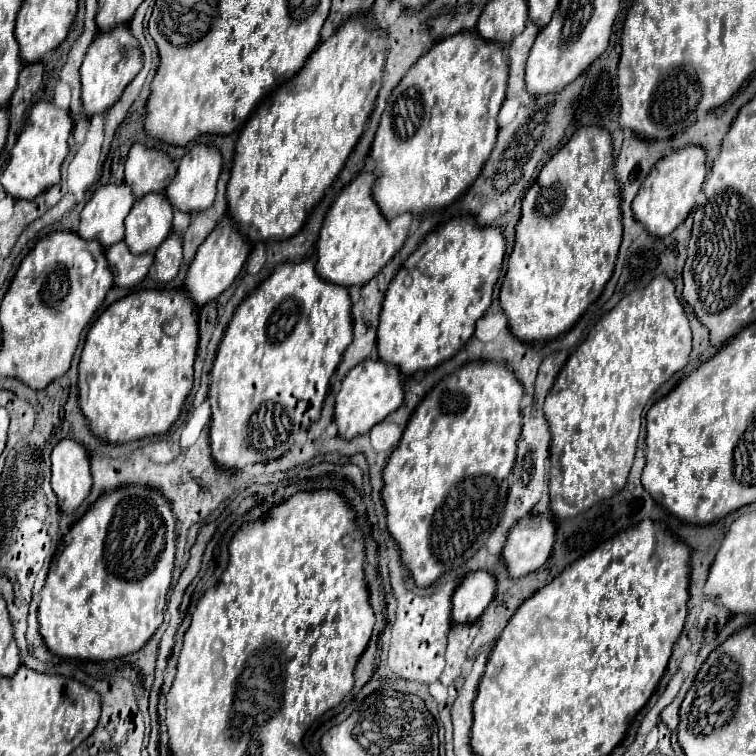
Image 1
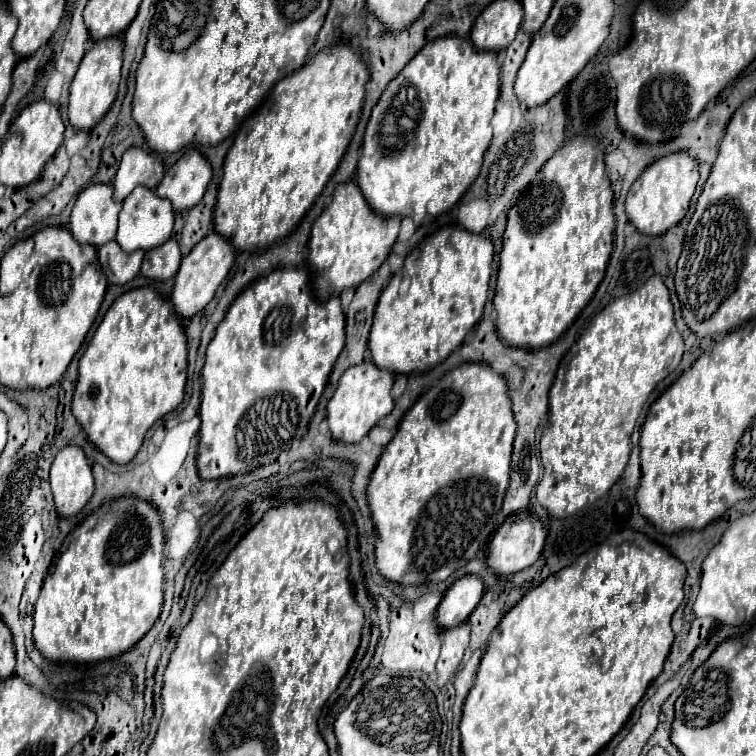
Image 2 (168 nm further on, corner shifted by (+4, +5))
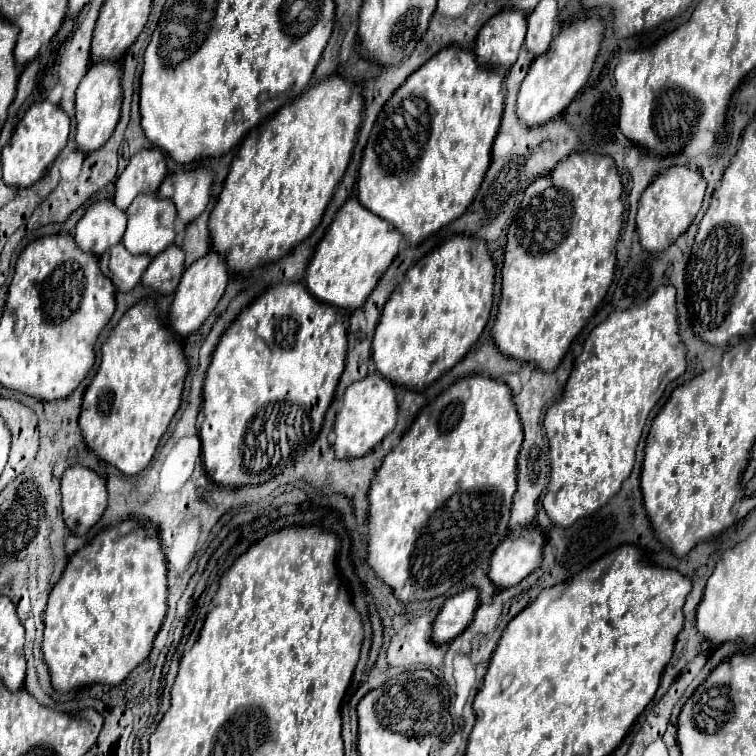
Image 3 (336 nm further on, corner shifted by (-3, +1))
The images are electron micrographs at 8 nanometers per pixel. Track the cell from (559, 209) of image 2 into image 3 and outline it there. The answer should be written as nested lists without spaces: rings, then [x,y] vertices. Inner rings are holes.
[[[591,152],[569,154],[549,176],[543,176],[525,190],[521,208],[507,232],[505,264],[501,272],[503,290],[493,326],[495,344],[505,356],[533,362],[543,370],[557,368],[613,280],[615,246],[623,226],[621,192],[623,186],[613,158]]]

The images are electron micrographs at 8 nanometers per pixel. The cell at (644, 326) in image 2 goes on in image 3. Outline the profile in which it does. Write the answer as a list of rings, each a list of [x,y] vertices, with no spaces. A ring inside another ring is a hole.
[[[671,284],[657,288],[657,292],[641,304],[611,312],[607,320],[587,336],[561,400],[547,410],[543,420],[551,458],[550,480],[543,508],[555,526],[569,528],[569,524],[593,514],[619,492],[623,480],[631,474],[635,464],[635,448],[645,420],[665,392],[667,384],[685,372],[685,356],[687,348],[679,336],[675,286]]]

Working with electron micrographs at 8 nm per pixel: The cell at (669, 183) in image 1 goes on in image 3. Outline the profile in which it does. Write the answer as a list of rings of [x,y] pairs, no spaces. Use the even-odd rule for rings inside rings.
[[[671,166],[663,174],[659,174],[641,194],[639,200],[639,240],[641,246],[649,252],[663,252],[667,246],[671,246],[693,222],[697,216],[703,196],[705,196],[705,178],[689,166]]]

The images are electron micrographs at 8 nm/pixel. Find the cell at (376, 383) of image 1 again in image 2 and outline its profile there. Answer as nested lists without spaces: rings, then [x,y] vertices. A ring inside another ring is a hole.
[[[364,362],[364,364],[348,368],[326,408],[328,410],[326,420],[328,420],[332,438],[344,444],[360,442],[370,432],[370,428],[378,424],[380,418],[392,412],[392,406],[394,406],[394,400],[390,396],[392,384],[394,384],[394,374],[380,370],[372,362]]]

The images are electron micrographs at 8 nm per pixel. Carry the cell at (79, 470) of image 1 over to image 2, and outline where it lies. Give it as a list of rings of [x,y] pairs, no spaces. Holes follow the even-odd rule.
[[[78,446],[62,448],[50,468],[56,512],[62,518],[78,514],[94,494],[92,468]]]

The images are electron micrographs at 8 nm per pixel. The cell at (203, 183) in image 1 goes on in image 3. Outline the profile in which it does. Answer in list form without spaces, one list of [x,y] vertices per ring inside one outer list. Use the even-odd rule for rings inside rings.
[[[203,166],[189,172],[175,172],[163,180],[157,196],[171,198],[179,212],[179,220],[183,224],[189,224],[207,208],[211,182],[213,172]]]

